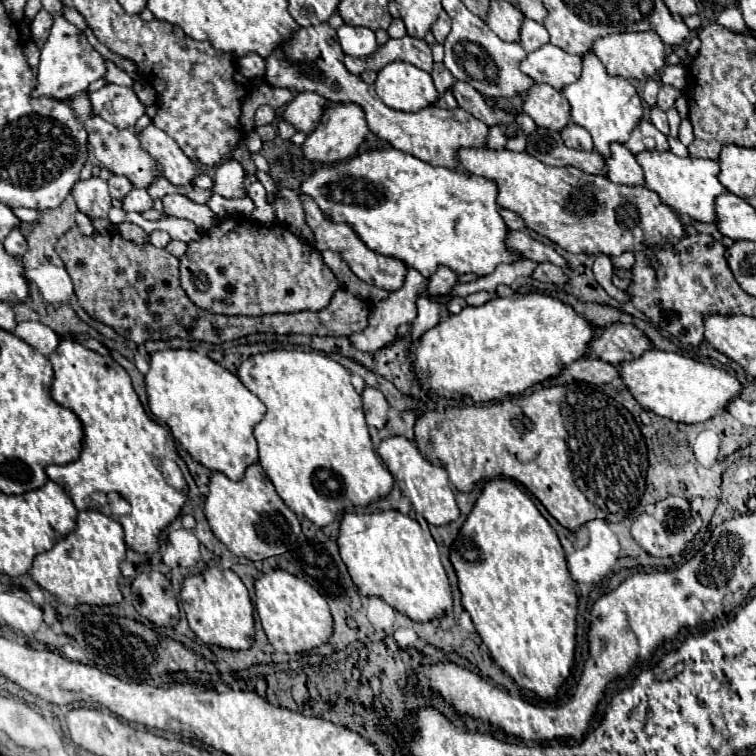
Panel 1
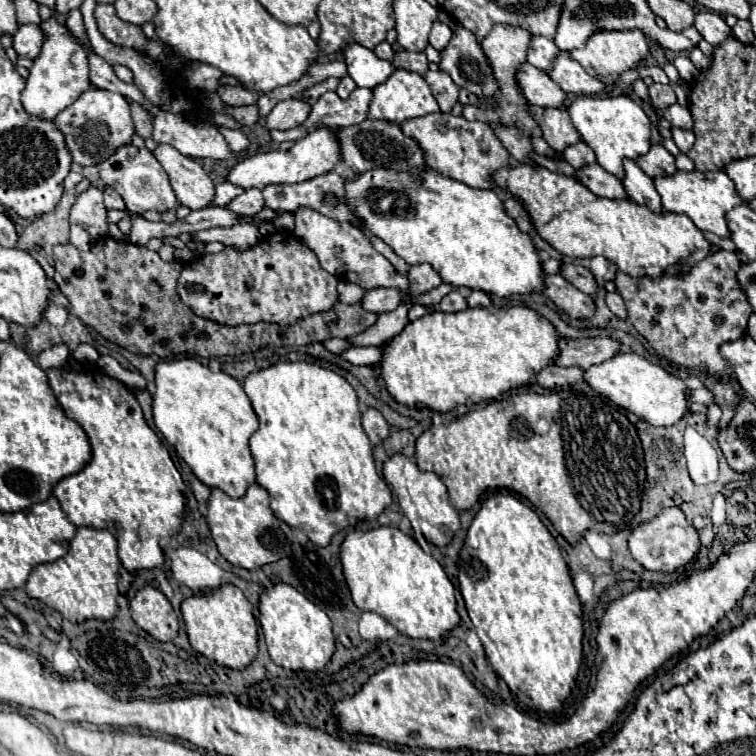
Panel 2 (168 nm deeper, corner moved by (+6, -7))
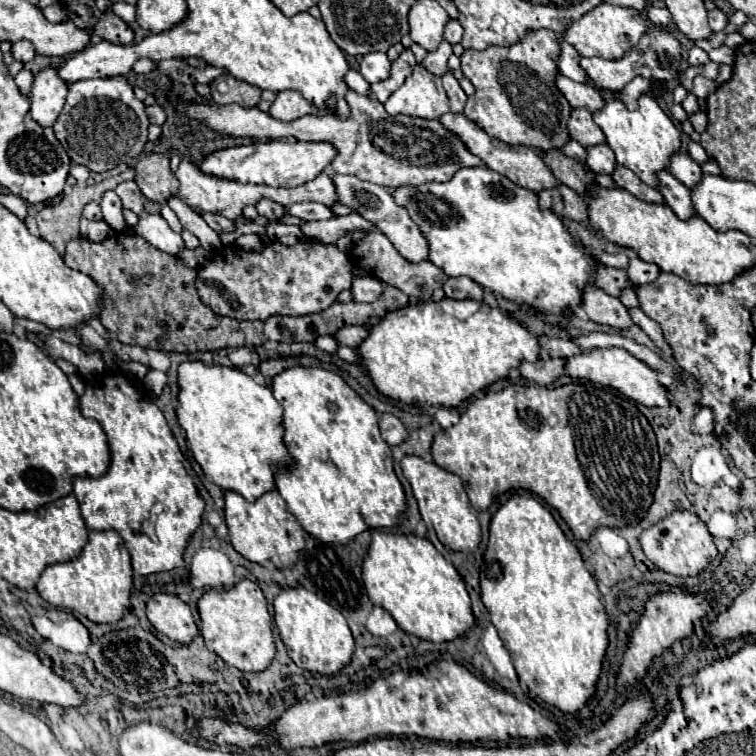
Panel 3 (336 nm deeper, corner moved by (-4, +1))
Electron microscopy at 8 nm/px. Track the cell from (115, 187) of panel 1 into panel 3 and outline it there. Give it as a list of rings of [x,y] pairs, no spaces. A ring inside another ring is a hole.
[[[132,180],[120,182],[120,184],[116,186],[116,194],[120,196],[124,208],[128,208],[128,210],[132,210],[132,212],[136,212],[136,214],[142,214],[144,204],[142,204],[142,194],[140,194],[136,182],[132,182]]]

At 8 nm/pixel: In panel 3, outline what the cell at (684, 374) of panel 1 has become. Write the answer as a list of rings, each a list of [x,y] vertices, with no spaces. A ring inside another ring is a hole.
[[[608,348],[608,350],[590,350],[584,354],[578,354],[574,358],[568,358],[566,364],[566,374],[574,376],[574,378],[586,378],[590,382],[596,384],[604,384],[604,386],[612,386],[618,392],[626,394],[630,400],[640,402],[648,408],[654,406],[670,406],[672,400],[668,396],[668,390],[662,386],[658,372],[652,370],[648,364],[644,364],[642,360],[638,360],[636,356],[632,356],[628,350],[624,348]]]

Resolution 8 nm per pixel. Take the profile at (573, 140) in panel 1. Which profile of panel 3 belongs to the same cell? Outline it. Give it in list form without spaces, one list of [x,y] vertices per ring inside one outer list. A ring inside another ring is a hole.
[[[606,144],[590,146],[590,148],[586,148],[586,152],[588,152],[586,164],[590,166],[592,172],[596,172],[596,174],[612,174],[612,170],[616,166],[616,158],[614,158],[614,152]]]

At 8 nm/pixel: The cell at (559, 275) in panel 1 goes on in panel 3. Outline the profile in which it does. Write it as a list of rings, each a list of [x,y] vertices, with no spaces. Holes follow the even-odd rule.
[[[586,286],[586,290],[582,290],[582,304],[580,306],[588,314],[588,318],[598,324],[608,324],[614,328],[632,326],[632,320],[628,316],[628,308],[618,298],[606,294],[598,286]]]

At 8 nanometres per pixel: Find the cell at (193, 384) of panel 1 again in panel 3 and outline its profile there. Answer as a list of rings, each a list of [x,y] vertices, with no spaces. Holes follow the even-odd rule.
[[[188,360],[178,366],[178,388],[178,426],[186,432],[194,460],[200,464],[206,478],[224,490],[242,494],[248,502],[254,502],[268,490],[274,490],[272,464],[288,464],[288,452],[282,440],[282,406],[272,396],[272,390],[256,384],[240,368],[208,366],[200,360]]]

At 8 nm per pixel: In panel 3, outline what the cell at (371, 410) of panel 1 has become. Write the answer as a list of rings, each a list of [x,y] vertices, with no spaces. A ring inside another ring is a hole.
[[[382,414],[380,416],[380,432],[382,432],[382,438],[390,444],[390,446],[396,446],[400,442],[406,440],[408,432],[404,428],[404,424],[400,422],[400,418],[396,418],[394,414]]]

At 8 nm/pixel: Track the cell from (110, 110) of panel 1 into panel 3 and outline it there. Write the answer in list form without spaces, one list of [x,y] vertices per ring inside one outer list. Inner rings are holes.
[[[114,76],[72,82],[66,106],[54,124],[54,132],[74,164],[82,164],[92,172],[104,172],[142,154],[148,142],[148,124],[144,102],[134,96],[132,86],[124,78]]]

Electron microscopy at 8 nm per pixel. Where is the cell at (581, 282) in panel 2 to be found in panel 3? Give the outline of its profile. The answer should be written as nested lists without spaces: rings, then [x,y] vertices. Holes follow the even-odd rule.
[[[600,264],[598,266],[598,278],[596,278],[596,286],[602,288],[606,294],[610,296],[620,296],[622,288],[628,286],[630,280],[626,276],[626,270],[618,270],[618,268],[610,268],[610,266],[604,266]]]

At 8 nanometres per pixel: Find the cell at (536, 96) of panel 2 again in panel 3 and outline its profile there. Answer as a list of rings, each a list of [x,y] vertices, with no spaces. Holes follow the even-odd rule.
[[[556,74],[556,86],[558,90],[566,96],[566,100],[572,104],[572,108],[588,108],[590,112],[596,112],[598,108],[602,108],[604,100],[600,98],[598,90],[592,88],[590,84],[580,84],[580,82],[574,82],[562,74]]]

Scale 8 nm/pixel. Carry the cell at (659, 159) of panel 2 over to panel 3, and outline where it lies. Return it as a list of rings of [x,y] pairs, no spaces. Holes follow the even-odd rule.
[[[678,152],[678,154],[674,154],[674,158],[670,158],[668,172],[688,188],[696,186],[702,178],[700,166],[686,152]]]

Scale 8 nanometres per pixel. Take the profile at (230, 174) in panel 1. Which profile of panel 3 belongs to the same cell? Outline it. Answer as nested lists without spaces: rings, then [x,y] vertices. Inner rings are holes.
[[[262,198],[262,202],[258,202],[256,208],[258,208],[258,214],[268,216],[268,218],[272,218],[272,220],[274,220],[274,218],[280,218],[280,216],[284,214],[282,206],[276,204],[276,202],[270,202],[268,198]]]

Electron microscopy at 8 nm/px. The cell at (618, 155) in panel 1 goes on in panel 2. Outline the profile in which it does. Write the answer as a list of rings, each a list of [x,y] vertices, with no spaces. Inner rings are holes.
[[[624,162],[624,170],[626,176],[622,178],[624,188],[628,192],[628,196],[642,206],[648,206],[654,214],[662,214],[662,204],[660,204],[660,196],[654,188],[654,180],[650,176],[646,176],[636,162]]]

